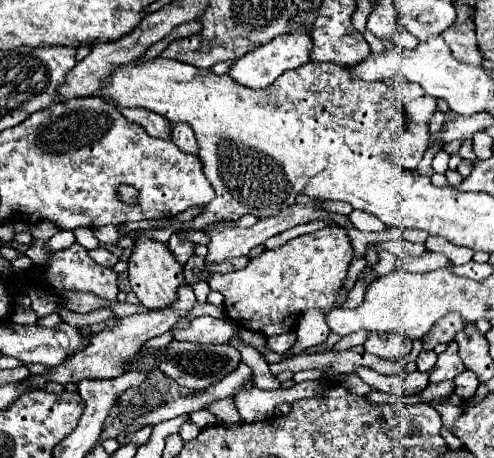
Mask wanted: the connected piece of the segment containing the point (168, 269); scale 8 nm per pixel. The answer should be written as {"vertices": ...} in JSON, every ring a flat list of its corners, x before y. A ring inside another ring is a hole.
{"vertices":[[134,236,134,248,128,258,128,274,132,292,138,296,140,304,144,304,150,310,172,304,172,300,176,300,176,290,180,288,180,284,184,284,182,264,174,260,170,248,164,242,152,240,148,236]]}

